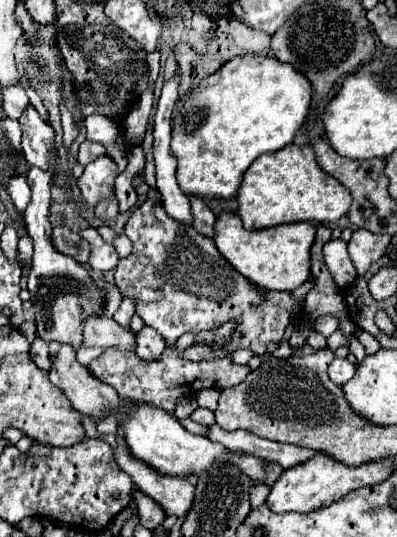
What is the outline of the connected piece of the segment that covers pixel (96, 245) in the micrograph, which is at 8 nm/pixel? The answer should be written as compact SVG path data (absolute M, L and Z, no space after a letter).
M87 227L79 231L79 237L85 239L91 245L91 255L89 255L89 265L97 271L111 271L117 267L119 255L111 243L105 243L101 239L98 231L94 227Z

